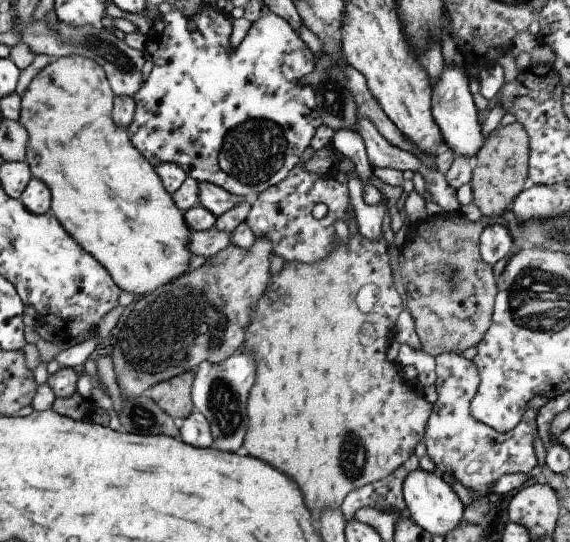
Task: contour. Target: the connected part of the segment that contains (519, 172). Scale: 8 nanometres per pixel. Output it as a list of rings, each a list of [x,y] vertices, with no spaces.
[[[512,123],[506,126],[499,124],[487,138],[483,146],[476,154],[477,164],[473,171],[473,178],[470,186],[472,187],[474,203],[479,207],[480,214],[485,216],[503,216],[504,212],[511,208],[513,200],[529,184],[528,160],[530,157],[529,137],[525,127],[521,123]]]

